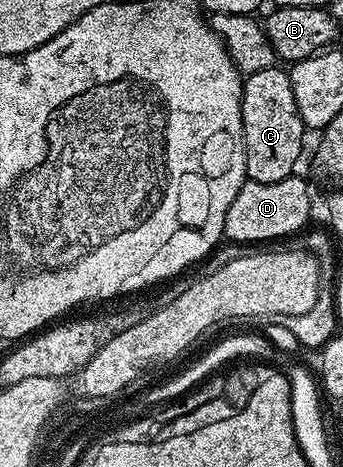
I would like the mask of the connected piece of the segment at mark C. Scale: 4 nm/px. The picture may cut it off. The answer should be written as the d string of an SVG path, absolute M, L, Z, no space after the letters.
M276 64L269 68L261 68L261 72L253 72L243 78L243 143L245 144L245 160L247 176L252 182L273 184L277 180L285 180L296 173L295 165L303 154L303 134L305 127L293 98L293 84L290 73L282 65Z

